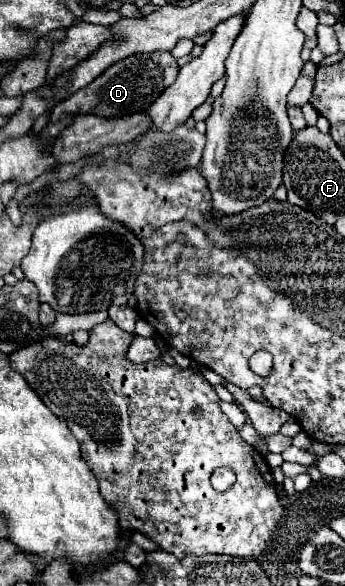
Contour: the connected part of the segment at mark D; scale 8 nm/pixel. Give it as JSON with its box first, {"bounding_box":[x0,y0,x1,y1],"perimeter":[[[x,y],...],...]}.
{"bounding_box":[49,51,177,123],"perimeter":[[[169,51],[165,53],[139,53],[131,55],[123,61],[117,61],[111,65],[103,75],[99,75],[93,83],[87,87],[75,91],[65,101],[59,101],[51,115],[49,123],[57,123],[63,115],[105,115],[105,117],[117,117],[117,115],[133,115],[137,111],[147,109],[165,87],[169,87],[177,77],[177,61],[171,57]]]}

